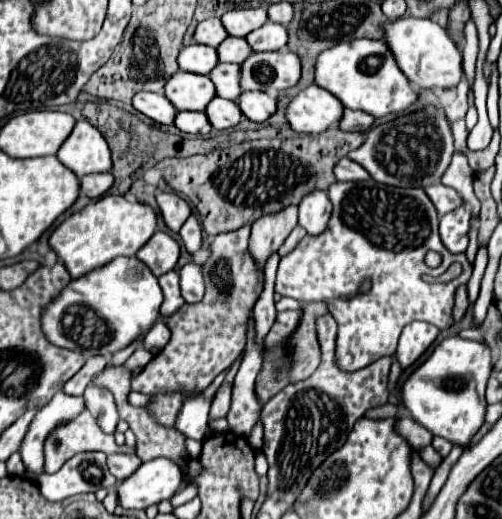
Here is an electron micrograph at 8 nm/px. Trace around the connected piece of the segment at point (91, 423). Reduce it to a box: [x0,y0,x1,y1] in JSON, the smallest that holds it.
[45,410,127,472]

